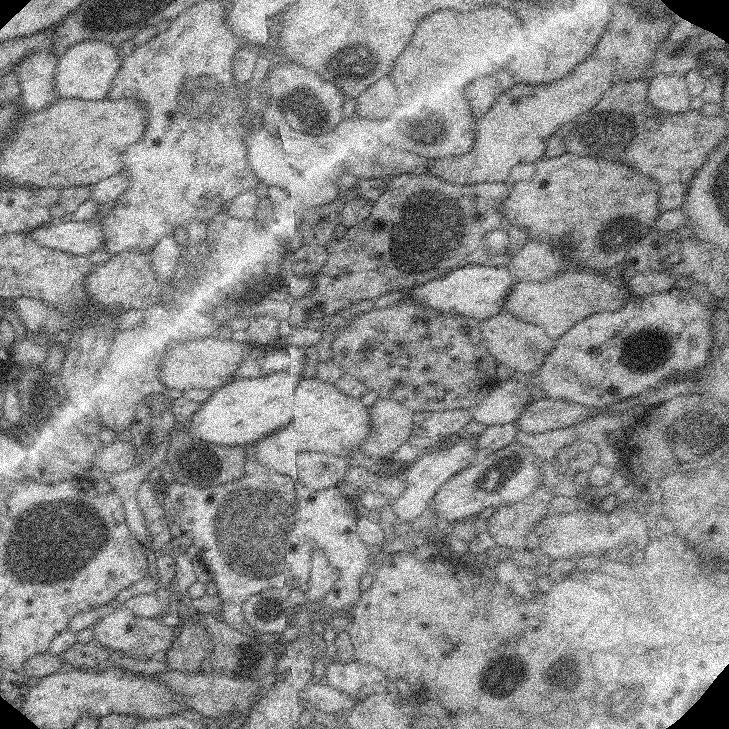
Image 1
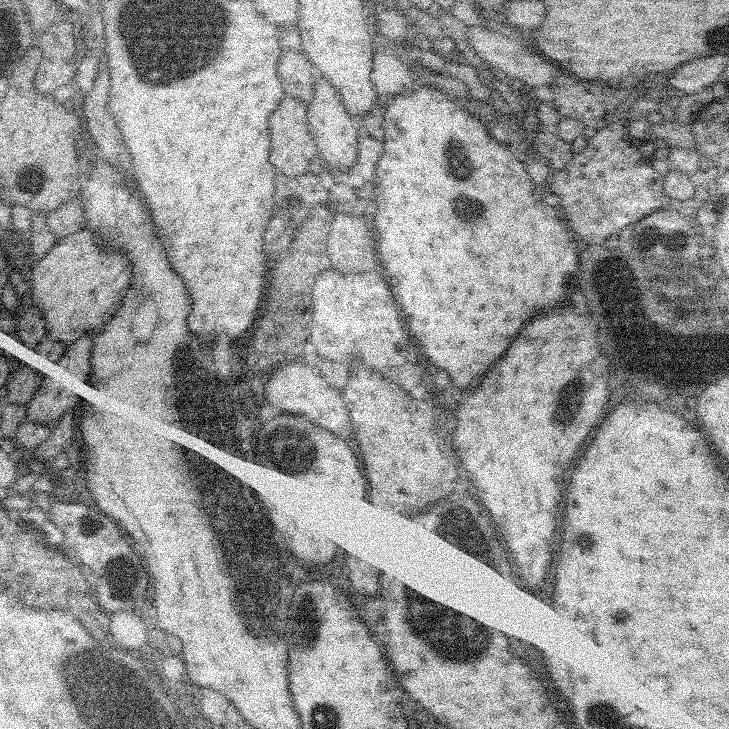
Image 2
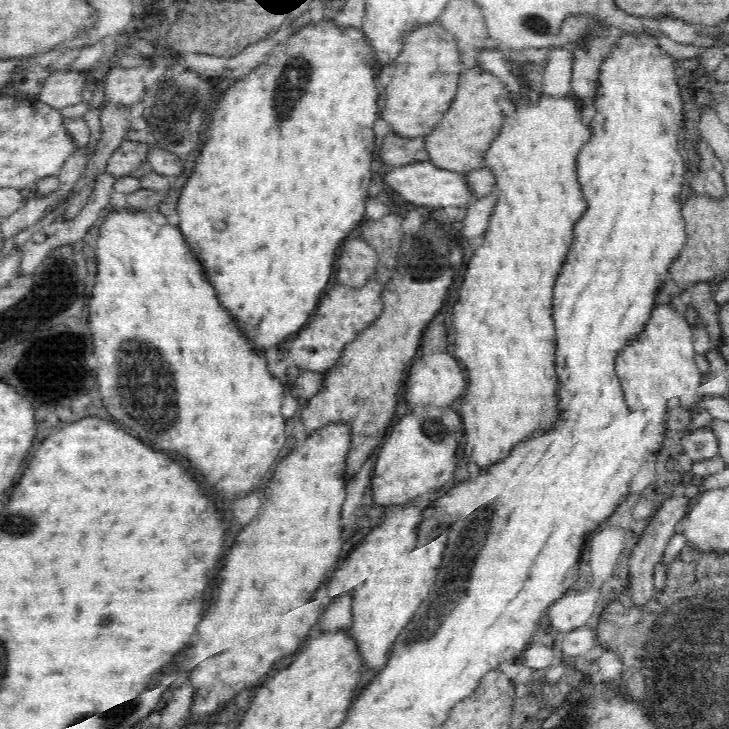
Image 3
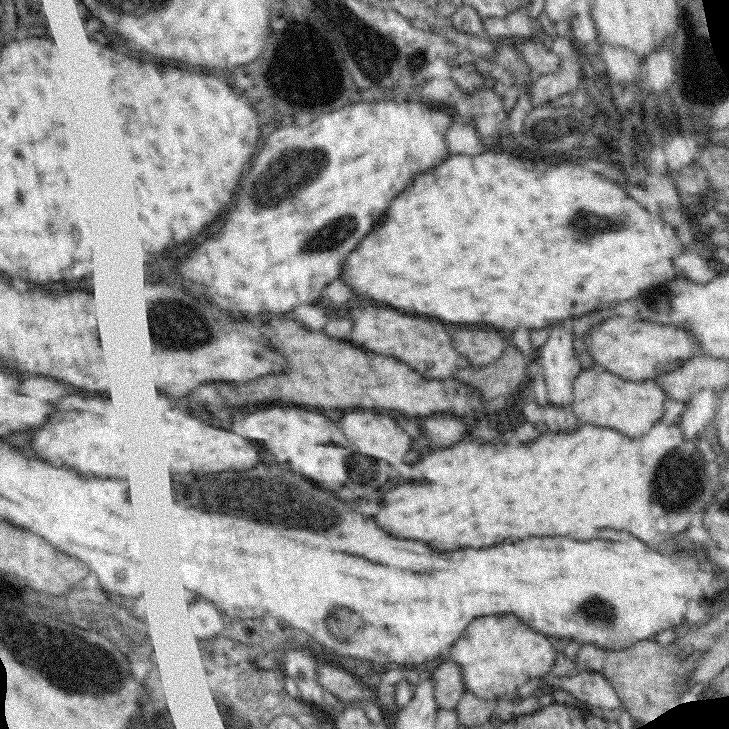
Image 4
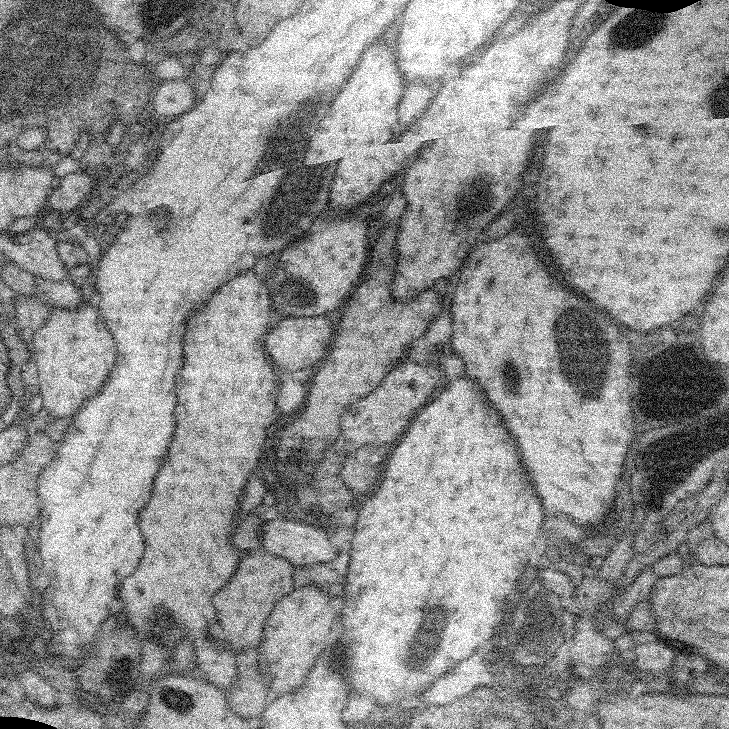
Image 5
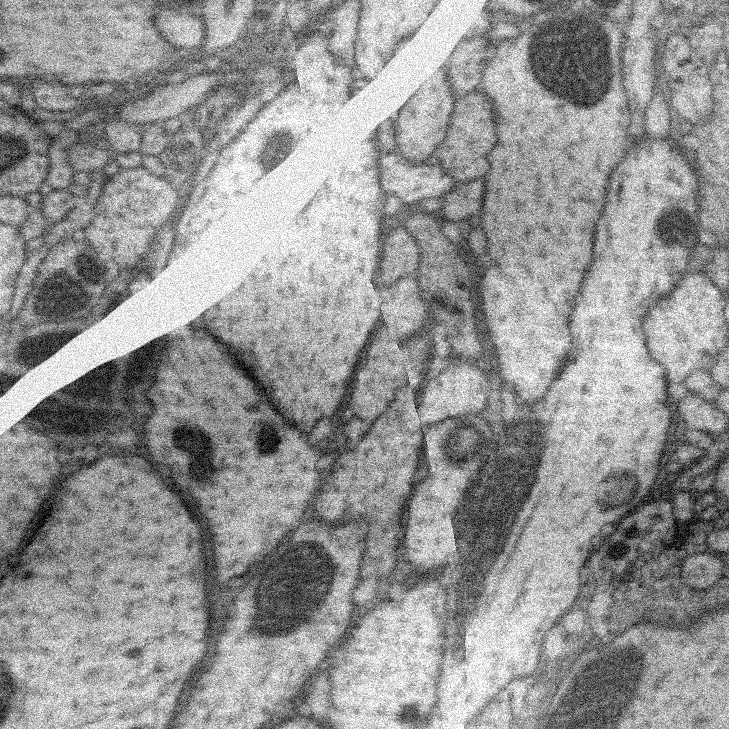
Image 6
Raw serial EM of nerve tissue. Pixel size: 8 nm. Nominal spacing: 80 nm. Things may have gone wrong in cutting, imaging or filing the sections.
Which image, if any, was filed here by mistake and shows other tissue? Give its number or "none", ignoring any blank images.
1

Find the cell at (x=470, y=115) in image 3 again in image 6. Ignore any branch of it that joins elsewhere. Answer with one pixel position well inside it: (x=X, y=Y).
(x=473, y=132)

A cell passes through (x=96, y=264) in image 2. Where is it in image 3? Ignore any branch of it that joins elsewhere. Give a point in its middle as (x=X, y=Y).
(x=659, y=374)

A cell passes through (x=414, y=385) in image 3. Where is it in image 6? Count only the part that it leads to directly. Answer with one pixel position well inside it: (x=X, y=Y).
(x=462, y=389)

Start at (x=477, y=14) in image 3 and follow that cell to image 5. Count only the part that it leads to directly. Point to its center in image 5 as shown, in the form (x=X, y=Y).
(x=245, y=697)

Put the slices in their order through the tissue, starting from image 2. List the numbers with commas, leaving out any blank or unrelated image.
2, 6, 4, 5, 3

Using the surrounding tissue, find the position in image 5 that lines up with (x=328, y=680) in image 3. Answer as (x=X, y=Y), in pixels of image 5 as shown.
(x=422, y=48)

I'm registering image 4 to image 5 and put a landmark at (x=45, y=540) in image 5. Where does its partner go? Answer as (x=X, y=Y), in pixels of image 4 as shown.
(x=664, y=628)

